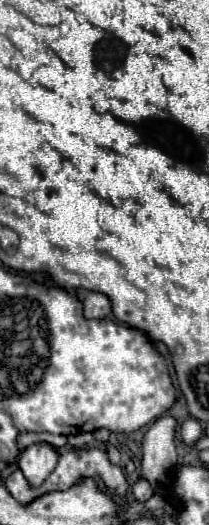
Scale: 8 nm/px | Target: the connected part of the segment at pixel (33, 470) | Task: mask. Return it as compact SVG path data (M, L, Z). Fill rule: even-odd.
M46 442L28 446L18 458L18 466L32 486L42 484L46 476L56 468L56 462L58 462L58 452L52 444Z

